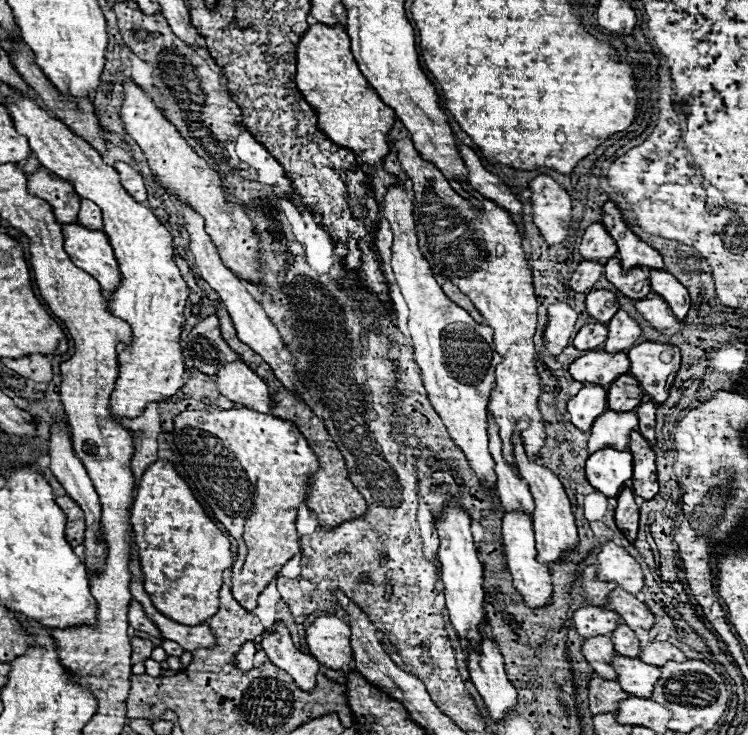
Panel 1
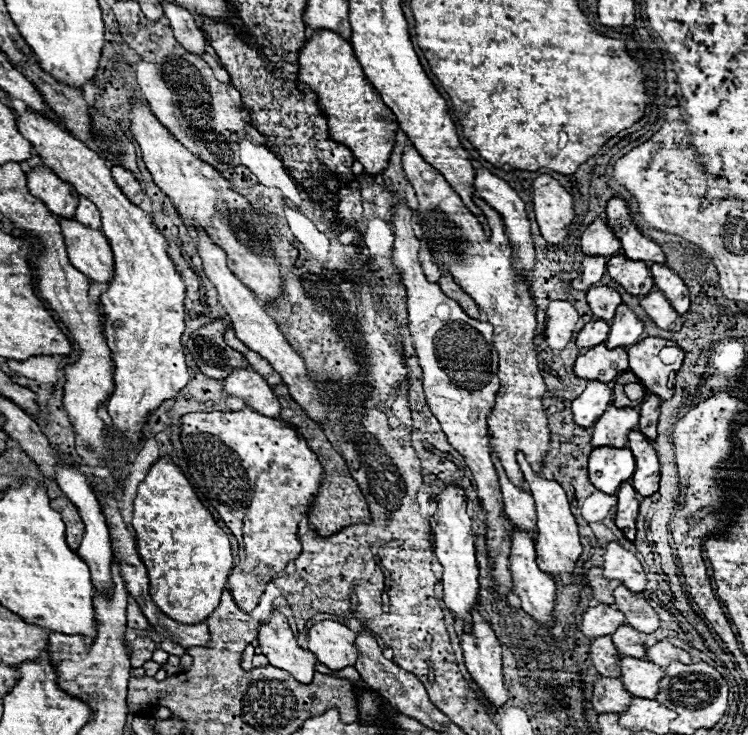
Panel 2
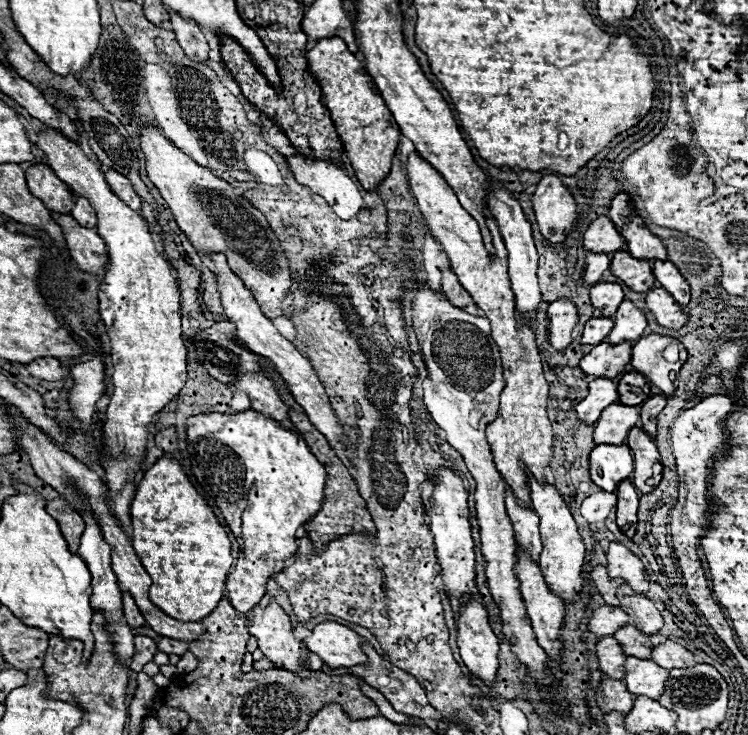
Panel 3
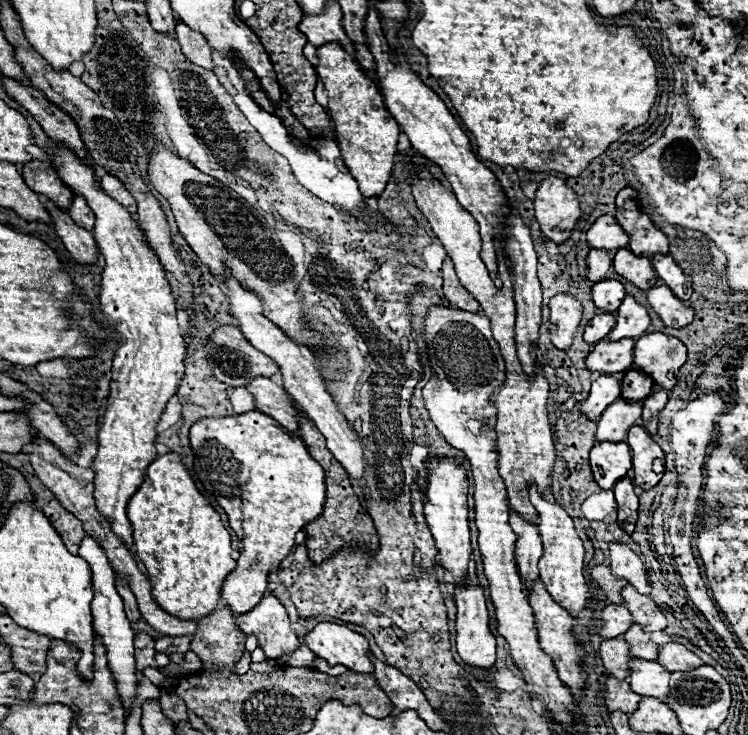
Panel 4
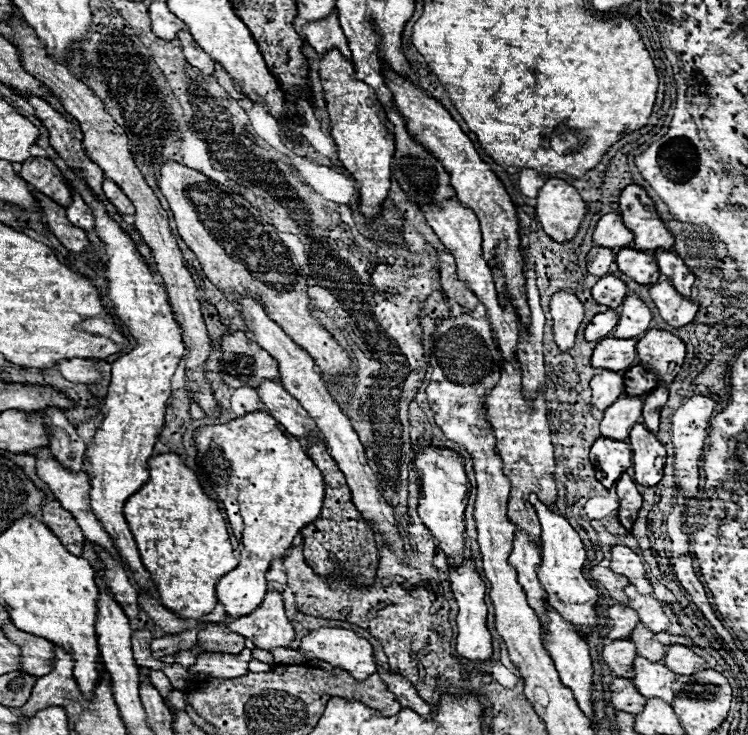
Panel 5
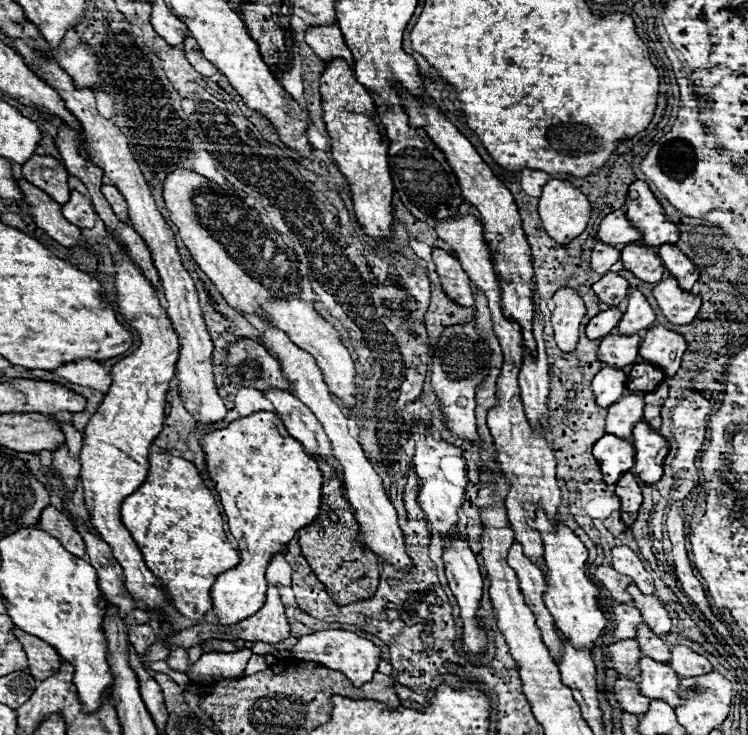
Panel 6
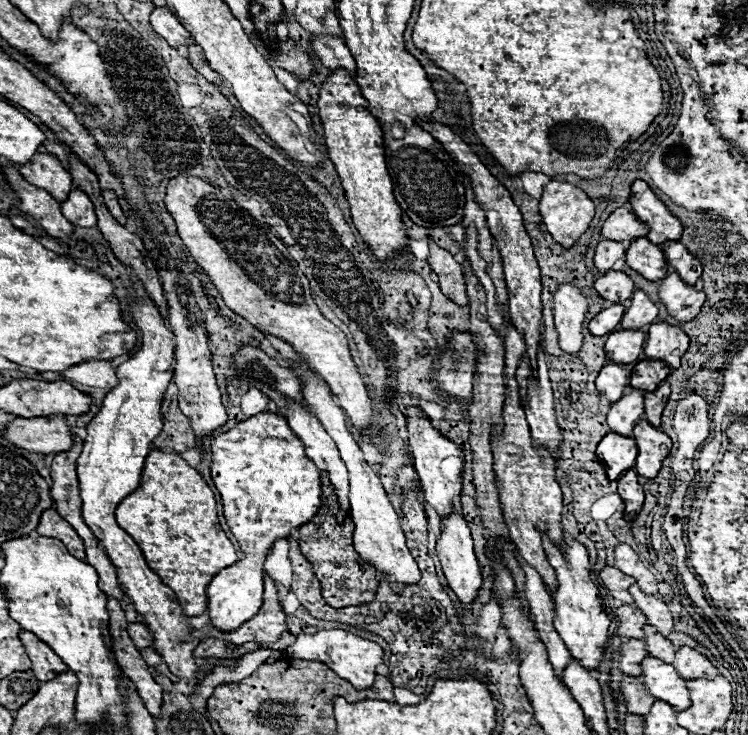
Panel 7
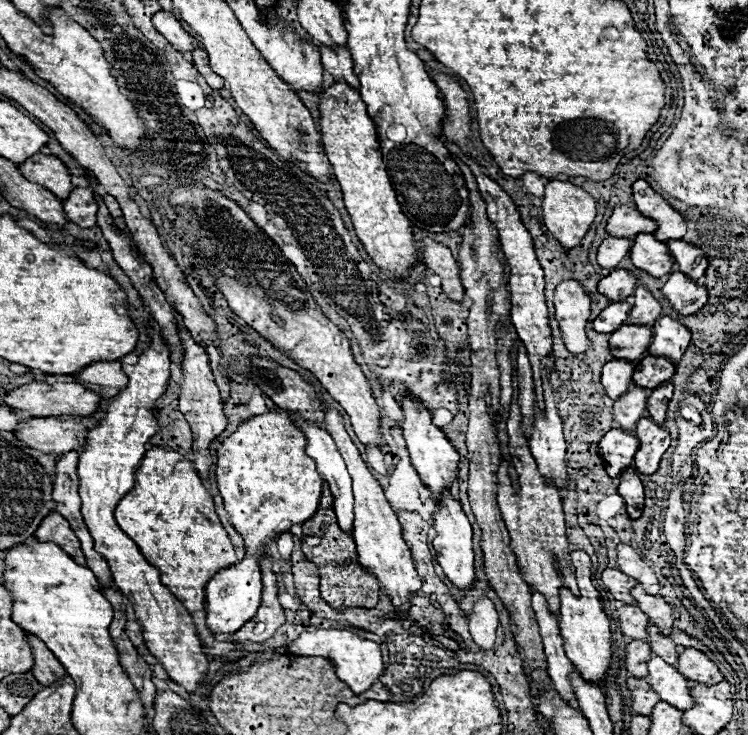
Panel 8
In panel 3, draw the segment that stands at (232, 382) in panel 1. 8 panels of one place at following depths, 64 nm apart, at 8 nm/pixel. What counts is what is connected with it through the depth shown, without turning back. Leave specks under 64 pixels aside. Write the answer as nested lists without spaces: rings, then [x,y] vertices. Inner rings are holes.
[[[244,374],[230,388],[246,392],[252,400],[252,410],[266,414],[278,422],[288,420],[288,406],[282,402],[278,390],[274,388],[274,382],[264,374]]]

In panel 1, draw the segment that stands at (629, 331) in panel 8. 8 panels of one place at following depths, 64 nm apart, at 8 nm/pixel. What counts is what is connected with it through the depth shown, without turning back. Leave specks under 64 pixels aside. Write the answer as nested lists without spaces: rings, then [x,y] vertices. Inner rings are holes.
[[[602,348],[590,350],[570,364],[570,374],[574,380],[582,384],[600,384],[600,386],[612,384],[620,374],[626,374],[628,370],[630,362],[624,352],[610,354]]]

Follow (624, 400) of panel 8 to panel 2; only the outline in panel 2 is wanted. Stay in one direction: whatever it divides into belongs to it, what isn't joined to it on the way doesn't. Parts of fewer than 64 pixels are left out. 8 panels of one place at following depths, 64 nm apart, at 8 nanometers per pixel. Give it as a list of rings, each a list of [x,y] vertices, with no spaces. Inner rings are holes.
[[[610,406],[594,424],[592,446],[614,446],[624,448],[628,444],[628,434],[638,426],[638,408],[616,408]]]

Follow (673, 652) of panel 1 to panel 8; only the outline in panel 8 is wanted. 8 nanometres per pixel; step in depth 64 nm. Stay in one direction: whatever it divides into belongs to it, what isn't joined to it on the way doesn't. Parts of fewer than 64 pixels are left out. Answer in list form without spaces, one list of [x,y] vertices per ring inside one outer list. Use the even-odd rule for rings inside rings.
[[[686,648],[680,656],[678,656],[678,670],[694,682],[704,682],[708,686],[722,682],[724,676],[720,674],[720,670],[716,668],[716,664],[712,660],[706,658],[706,654],[702,654],[700,650],[694,648]]]

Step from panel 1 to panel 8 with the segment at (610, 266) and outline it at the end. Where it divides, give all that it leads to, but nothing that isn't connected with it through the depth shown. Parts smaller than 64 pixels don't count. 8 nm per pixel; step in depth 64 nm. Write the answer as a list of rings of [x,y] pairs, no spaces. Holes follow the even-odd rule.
[[[638,234],[630,250],[630,258],[634,266],[656,278],[670,274],[674,266],[674,258],[668,254],[668,246],[664,242],[656,242],[654,234]]]

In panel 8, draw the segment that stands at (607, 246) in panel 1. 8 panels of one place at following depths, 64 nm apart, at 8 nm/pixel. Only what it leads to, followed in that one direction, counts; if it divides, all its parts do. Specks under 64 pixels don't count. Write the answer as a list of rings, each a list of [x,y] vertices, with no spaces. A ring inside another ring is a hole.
[[[622,204],[612,210],[606,232],[616,238],[628,238],[642,232],[654,232],[656,228],[658,224],[652,218],[640,214],[634,204]]]

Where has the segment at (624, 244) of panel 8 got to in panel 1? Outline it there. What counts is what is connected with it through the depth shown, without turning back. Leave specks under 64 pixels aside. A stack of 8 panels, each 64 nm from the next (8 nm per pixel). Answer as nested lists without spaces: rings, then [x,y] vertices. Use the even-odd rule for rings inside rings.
[[[582,260],[570,278],[570,288],[574,292],[588,292],[604,274],[604,264],[598,260]]]

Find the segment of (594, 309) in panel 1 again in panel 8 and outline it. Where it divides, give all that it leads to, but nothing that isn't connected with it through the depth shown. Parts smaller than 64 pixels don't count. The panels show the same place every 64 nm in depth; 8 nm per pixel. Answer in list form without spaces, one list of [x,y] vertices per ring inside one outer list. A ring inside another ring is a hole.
[[[612,270],[606,278],[598,282],[600,294],[604,294],[614,302],[620,302],[632,296],[634,288],[636,288],[636,276],[628,270]]]

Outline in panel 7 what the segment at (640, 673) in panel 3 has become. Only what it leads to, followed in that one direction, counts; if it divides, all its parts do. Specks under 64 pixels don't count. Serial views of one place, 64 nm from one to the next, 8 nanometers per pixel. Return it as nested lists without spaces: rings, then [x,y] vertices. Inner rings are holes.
[[[648,656],[644,658],[642,668],[644,668],[642,682],[654,698],[668,702],[678,712],[690,706],[688,688],[684,686],[684,678],[680,678],[680,674],[674,670],[672,664],[666,664],[658,658]]]

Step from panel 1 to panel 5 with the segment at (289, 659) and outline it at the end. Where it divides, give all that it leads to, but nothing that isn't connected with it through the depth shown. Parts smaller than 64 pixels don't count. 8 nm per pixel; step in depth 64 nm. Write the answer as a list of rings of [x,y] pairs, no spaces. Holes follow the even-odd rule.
[[[268,590],[264,602],[248,616],[228,624],[228,630],[250,638],[258,648],[286,648],[294,640],[294,628],[284,614],[282,596]]]

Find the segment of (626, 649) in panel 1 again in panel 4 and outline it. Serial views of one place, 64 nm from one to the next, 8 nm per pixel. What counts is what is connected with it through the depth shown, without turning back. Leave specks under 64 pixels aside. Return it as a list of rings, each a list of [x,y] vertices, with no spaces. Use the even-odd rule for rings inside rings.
[[[634,624],[632,630],[628,630],[622,638],[630,644],[632,656],[644,658],[644,660],[656,660],[656,658],[658,658],[658,648],[660,648],[660,646],[650,640],[650,634],[644,632],[642,626]]]

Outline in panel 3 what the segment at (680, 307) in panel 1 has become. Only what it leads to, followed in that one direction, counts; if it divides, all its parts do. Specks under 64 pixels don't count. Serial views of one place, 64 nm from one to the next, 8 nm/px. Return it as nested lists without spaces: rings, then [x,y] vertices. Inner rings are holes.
[[[654,262],[654,276],[666,288],[674,300],[686,308],[690,302],[690,284],[684,280],[684,276],[678,272],[678,268],[672,262]]]

